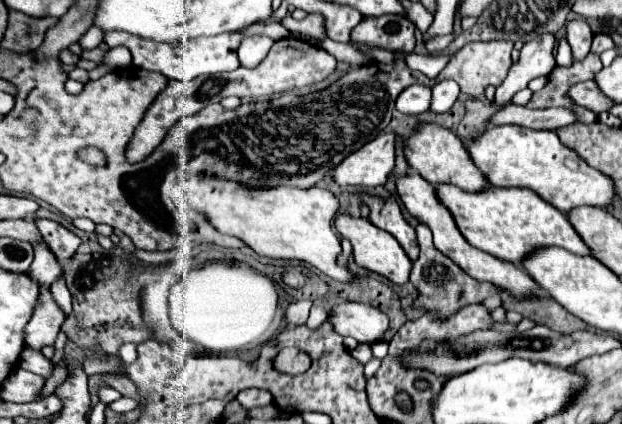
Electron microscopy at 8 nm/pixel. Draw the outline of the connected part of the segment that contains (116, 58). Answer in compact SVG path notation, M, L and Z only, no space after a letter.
M119 46L110 49L107 52L103 60L103 63L111 67L115 66L115 69L120 69L132 64L132 56L130 51L126 47Z

